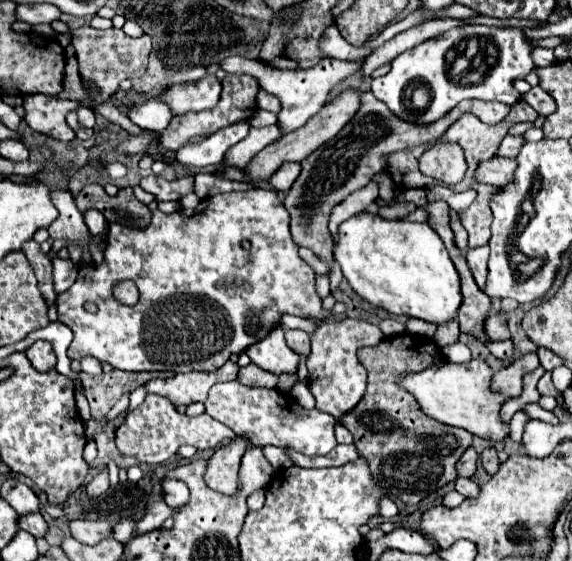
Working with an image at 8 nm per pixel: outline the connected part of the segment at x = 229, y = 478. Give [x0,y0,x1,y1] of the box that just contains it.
[204,435,248,495]

